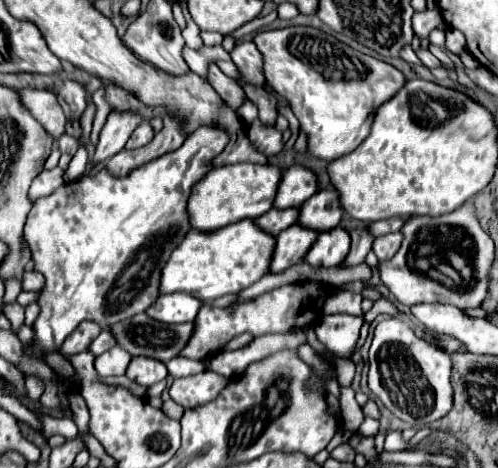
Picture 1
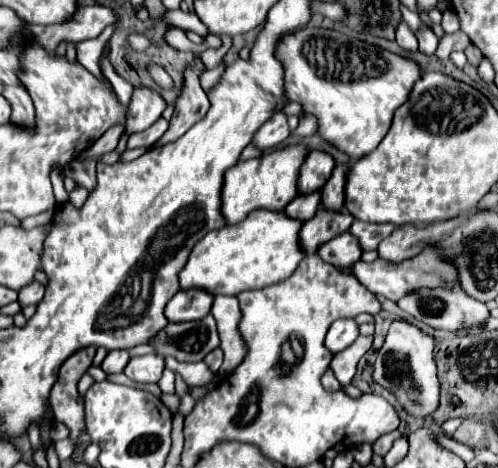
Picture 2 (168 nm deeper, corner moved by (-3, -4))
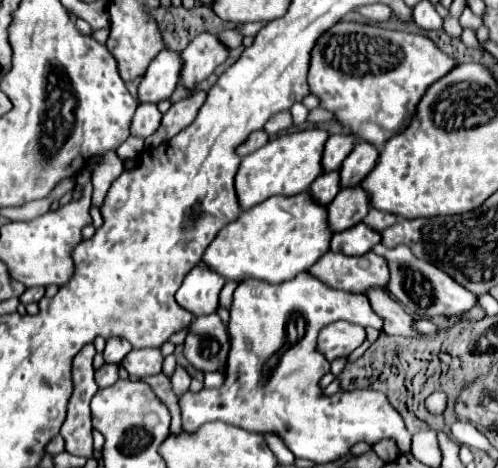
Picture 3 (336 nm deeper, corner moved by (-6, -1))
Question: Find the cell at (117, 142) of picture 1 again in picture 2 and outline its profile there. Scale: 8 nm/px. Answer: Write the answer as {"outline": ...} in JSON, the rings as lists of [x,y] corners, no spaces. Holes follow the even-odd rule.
{"outline":[[[145,86],[135,88],[129,104],[129,114],[127,114],[127,132],[133,134],[149,128],[153,122],[159,120],[165,106],[167,104],[159,96],[159,92]]]}

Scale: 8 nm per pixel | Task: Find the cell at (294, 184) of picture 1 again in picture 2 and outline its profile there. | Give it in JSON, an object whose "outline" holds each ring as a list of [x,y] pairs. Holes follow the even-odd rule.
{"outline":[[[311,150],[307,160],[301,166],[301,178],[299,178],[299,192],[309,194],[315,190],[321,190],[323,184],[329,180],[333,172],[335,160],[321,150]]]}

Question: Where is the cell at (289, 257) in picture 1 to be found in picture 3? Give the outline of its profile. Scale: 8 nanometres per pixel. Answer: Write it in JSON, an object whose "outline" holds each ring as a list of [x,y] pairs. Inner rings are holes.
{"outline":[[[342,189],[334,201],[326,205],[328,211],[328,227],[332,233],[346,231],[358,225],[368,213],[368,195],[364,189]]]}

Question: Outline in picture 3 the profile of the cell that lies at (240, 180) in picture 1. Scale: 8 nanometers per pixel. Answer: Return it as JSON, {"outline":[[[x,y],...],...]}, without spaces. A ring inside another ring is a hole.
{"outline":[[[322,129],[296,131],[296,133],[278,135],[258,151],[246,155],[236,173],[236,195],[238,195],[240,209],[246,211],[274,195],[292,197],[308,191],[312,181],[322,173],[320,159],[322,159],[322,149],[326,139],[328,133]]]}

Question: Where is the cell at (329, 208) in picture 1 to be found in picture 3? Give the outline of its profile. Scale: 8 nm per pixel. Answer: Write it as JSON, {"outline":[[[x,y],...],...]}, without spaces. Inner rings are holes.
{"outline":[[[356,143],[352,153],[342,161],[340,167],[340,187],[356,187],[374,167],[378,159],[378,149],[368,143]]]}

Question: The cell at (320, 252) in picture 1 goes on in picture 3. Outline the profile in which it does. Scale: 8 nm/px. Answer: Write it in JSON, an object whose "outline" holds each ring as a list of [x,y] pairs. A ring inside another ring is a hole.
{"outline":[[[360,223],[348,231],[334,233],[330,239],[330,251],[344,253],[344,255],[364,255],[376,243],[380,243],[380,233],[368,229],[364,223]]]}

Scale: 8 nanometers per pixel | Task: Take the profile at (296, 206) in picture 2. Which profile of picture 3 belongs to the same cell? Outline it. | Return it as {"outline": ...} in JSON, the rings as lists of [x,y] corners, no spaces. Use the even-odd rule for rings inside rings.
{"outline":[[[332,171],[332,173],[322,173],[310,187],[310,195],[320,203],[320,205],[328,205],[336,193],[340,191],[340,185],[338,185],[338,171]]]}

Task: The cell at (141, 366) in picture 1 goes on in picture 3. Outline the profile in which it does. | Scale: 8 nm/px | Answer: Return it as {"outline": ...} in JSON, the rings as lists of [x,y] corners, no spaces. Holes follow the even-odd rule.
{"outline":[[[132,349],[130,355],[122,361],[126,371],[136,377],[148,377],[148,375],[158,375],[162,373],[162,353],[160,349]]]}

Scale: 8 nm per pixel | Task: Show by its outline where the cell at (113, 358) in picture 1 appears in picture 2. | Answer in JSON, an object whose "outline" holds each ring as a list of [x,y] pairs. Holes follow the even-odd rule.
{"outline":[[[109,350],[109,354],[105,356],[101,368],[107,372],[107,374],[115,374],[115,372],[123,372],[123,368],[127,366],[129,362],[129,352],[127,350]]]}

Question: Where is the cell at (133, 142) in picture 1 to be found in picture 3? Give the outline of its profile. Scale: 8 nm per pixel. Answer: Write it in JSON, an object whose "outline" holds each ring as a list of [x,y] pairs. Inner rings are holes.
{"outline":[[[138,105],[130,125],[130,135],[146,139],[160,127],[160,121],[162,121],[162,113],[158,111],[156,105]]]}

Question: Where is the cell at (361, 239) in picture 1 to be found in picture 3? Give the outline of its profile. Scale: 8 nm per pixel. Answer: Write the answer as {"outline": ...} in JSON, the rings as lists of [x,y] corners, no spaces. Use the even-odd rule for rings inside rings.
{"outline":[[[370,209],[368,215],[364,217],[364,223],[366,223],[370,229],[378,231],[378,233],[382,233],[384,229],[388,229],[388,227],[394,225],[396,221],[398,221],[396,215],[388,215],[388,213],[382,213],[382,211],[376,211],[376,209]]]}

